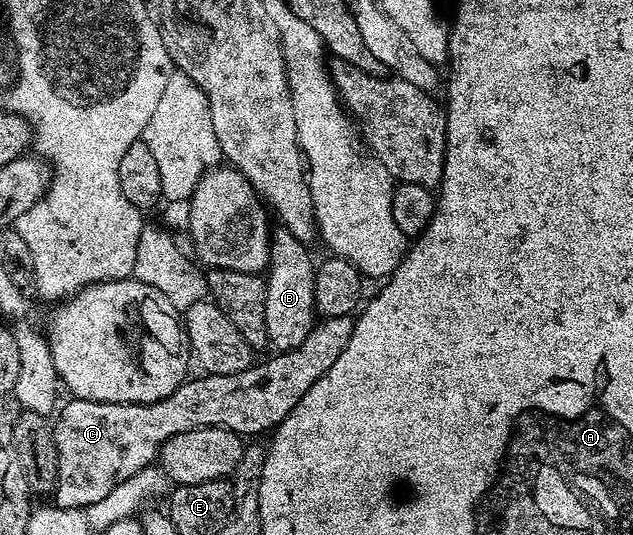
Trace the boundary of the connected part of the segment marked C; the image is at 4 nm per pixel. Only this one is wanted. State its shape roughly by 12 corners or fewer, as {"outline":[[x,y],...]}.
{"outline":[[353,315],[154,403],[70,398],[52,502],[88,509],[171,437],[272,432],[335,365]]}

